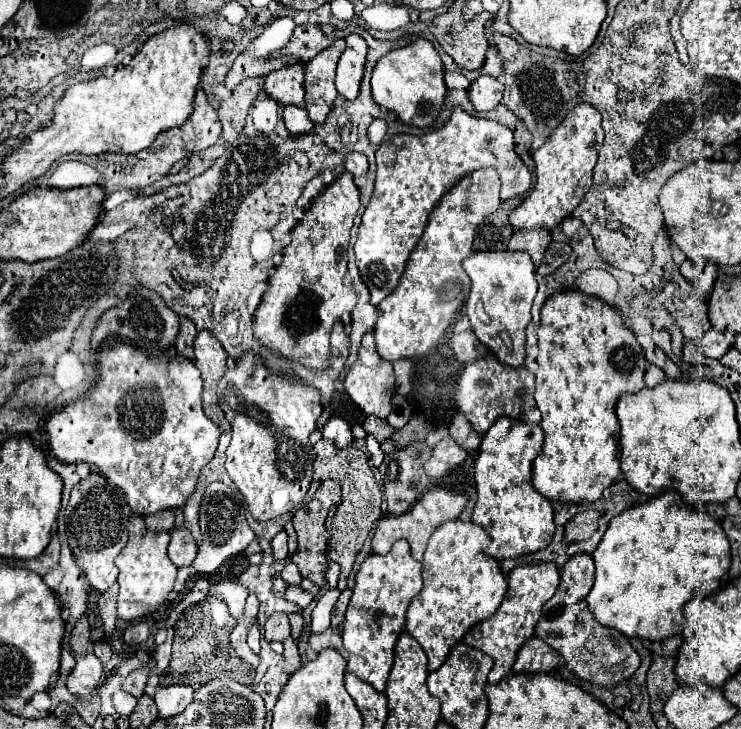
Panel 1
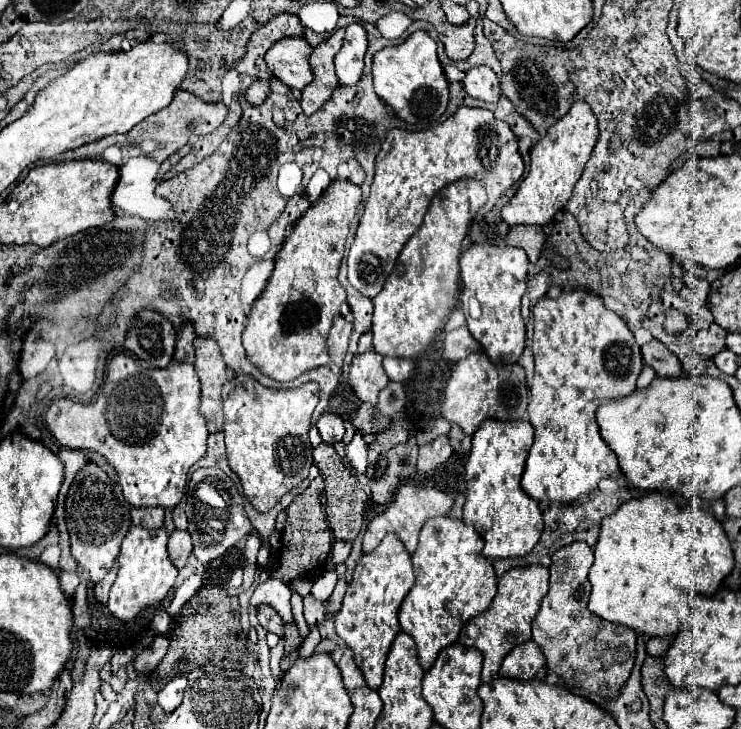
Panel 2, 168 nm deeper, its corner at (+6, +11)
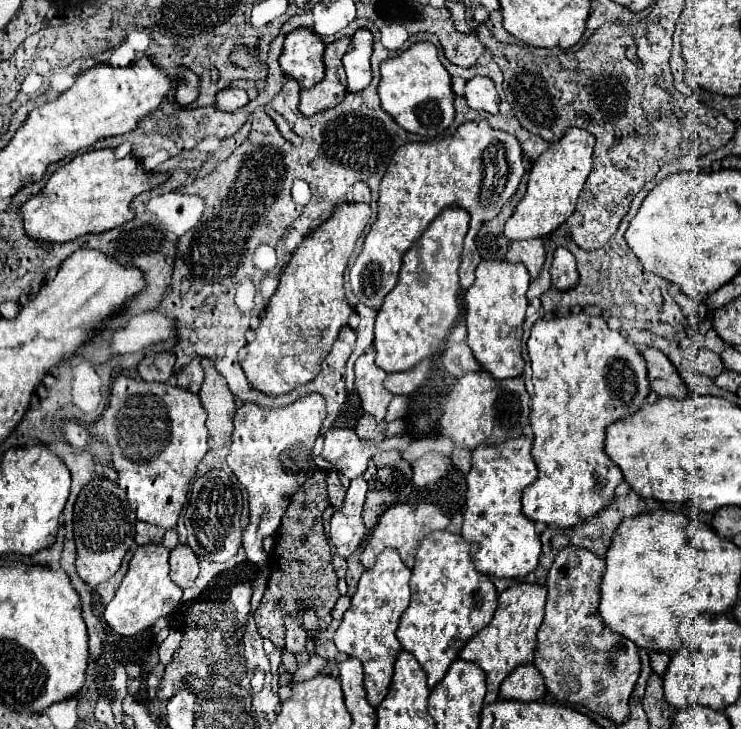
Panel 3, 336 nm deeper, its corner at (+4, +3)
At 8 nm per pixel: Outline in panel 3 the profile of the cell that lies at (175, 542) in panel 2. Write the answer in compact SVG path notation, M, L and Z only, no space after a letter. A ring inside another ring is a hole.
M188 545L170 551L170 577L180 589L188 589L198 577L198 557Z

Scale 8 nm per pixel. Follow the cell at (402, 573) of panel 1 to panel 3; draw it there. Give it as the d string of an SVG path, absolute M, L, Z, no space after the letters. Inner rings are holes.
M384 549L378 555L376 565L362 573L358 589L352 597L352 605L334 633L334 643L338 651L358 657L362 661L366 699L372 707L378 707L386 697L394 673L396 655L402 651L402 645L396 639L396 629L402 613L410 605L408 581L410 581L410 569L402 563L396 549Z

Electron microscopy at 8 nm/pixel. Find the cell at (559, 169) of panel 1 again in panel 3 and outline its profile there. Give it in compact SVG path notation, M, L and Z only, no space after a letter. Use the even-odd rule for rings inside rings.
M570 127L558 143L554 143L546 153L538 157L528 177L526 195L522 197L514 215L508 219L504 227L506 239L516 241L516 239L546 237L574 213L578 195L592 167L592 147L594 147L592 133L578 127Z

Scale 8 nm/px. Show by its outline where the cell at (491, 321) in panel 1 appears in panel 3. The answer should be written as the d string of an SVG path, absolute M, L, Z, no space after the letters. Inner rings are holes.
M482 261L476 267L474 285L466 291L466 327L468 327L468 347L472 349L476 361L494 379L518 377L524 371L522 359L522 323L528 307L528 271L520 263L508 261Z

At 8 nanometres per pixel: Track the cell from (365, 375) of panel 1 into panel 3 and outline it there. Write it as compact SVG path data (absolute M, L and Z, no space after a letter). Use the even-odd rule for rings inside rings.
M374 353L360 355L354 369L356 369L356 391L362 399L364 411L374 415L376 421L382 421L386 415L386 407L392 399L392 393L388 393L382 385L386 373L374 363Z

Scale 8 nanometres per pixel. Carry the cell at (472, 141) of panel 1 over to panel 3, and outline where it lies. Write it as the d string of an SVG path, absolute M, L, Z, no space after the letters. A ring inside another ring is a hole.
M486 121L464 123L452 137L442 141L402 145L394 153L386 177L380 181L378 217L364 239L362 255L358 255L350 269L354 295L364 305L380 309L384 297L398 281L404 253L436 217L436 209L452 205L466 209L470 213L470 231L466 237L474 239L482 223L494 219L516 193L524 173L524 155L516 137L492 129Z

